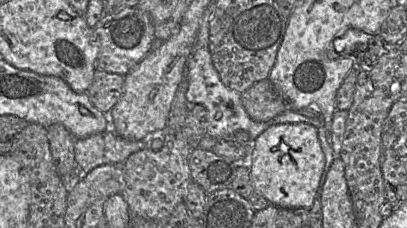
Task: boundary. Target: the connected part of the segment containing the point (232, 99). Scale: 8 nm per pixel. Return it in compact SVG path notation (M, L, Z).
M201 19L195 44L187 61L186 79L188 81L186 99L189 104L202 104L208 110L208 117L205 122L206 134L210 135L214 139L217 139L223 136L233 136L233 133L237 130L245 130L249 133L253 140L268 127L275 124L299 122L311 124L312 126L316 127L318 132L318 138L325 157L325 172L322 173L327 175L327 172L334 160L334 151L331 145L331 128L330 131L326 130L324 122L320 116L315 118L305 117L292 108L286 108L282 113L269 121L259 122L253 120L242 105L241 93L225 86L220 79L218 71L214 67L209 49L209 27L207 19Z

